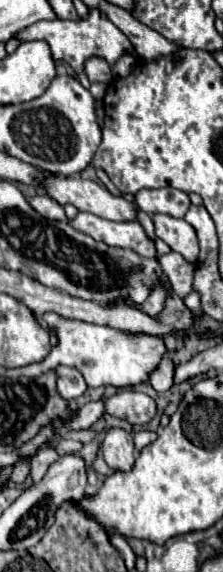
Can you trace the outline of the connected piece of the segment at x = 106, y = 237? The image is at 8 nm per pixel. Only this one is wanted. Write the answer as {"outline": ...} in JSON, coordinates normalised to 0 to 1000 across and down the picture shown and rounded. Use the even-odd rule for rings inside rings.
{"outline":[[[350,371],[341,381],[314,385],[314,395],[413,413],[422,420],[475,423],[484,430],[583,434],[628,448],[700,451],[700,430],[655,416],[628,388],[502,388],[404,371]]]}

